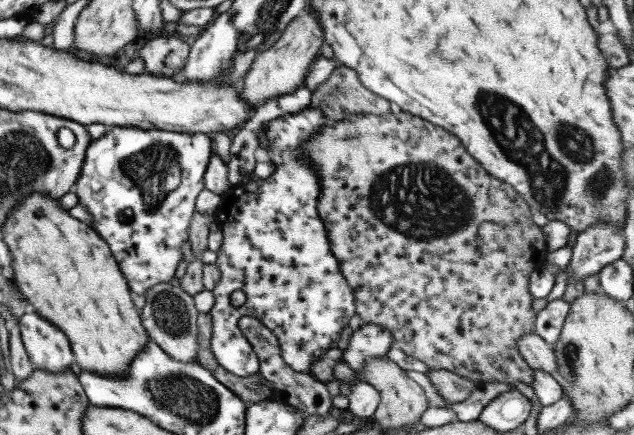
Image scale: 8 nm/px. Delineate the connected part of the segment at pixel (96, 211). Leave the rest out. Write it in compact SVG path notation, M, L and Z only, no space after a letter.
M114 127L113 130L97 139L93 139L87 145L83 163L81 163L81 171L79 171L79 175L77 175L77 179L75 179L71 190L77 196L76 204L85 206L87 214L91 216L93 223L89 225L97 232L97 236L100 236L101 240L107 244L112 258L117 262L118 268L124 276L131 294L134 293L137 296L144 296L145 292L151 286L163 282L170 283L175 280L173 277L175 268L177 268L177 265L182 260L181 246L188 241L187 236L189 236L189 231L187 231L187 226L189 226L193 211L195 210L193 202L195 202L195 197L199 194L199 191L204 188L203 173L205 172L205 167L207 167L209 155L211 155L209 144L208 135L203 133L187 134L181 132L165 132L156 129L142 130L134 127Z

